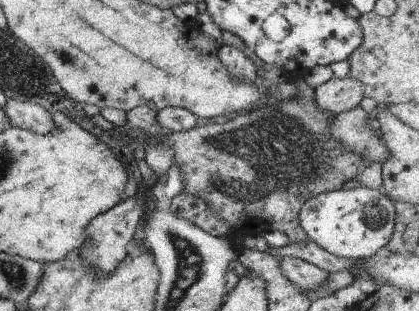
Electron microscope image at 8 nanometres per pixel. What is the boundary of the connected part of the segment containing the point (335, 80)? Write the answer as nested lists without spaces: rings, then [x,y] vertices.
[[[334,77],[314,90],[315,101],[326,112],[344,113],[358,106],[363,98],[363,87],[357,79]]]

